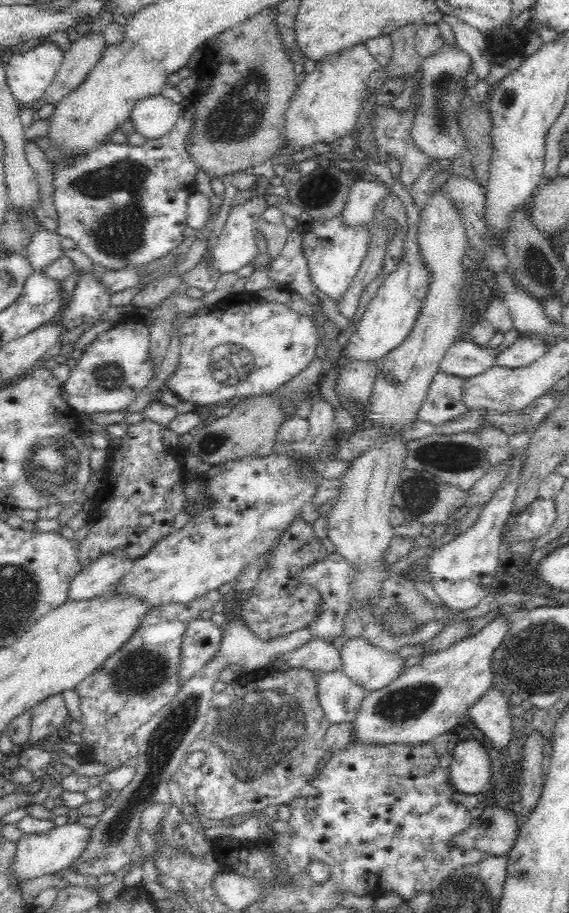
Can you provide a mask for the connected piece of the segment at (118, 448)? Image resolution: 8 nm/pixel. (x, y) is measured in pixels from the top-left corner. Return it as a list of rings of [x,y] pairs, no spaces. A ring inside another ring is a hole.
[[[143,418],[139,422],[129,424],[126,428],[126,434],[116,444],[114,449],[116,460],[114,460],[113,465],[103,470],[104,492],[95,498],[94,508],[88,516],[90,532],[82,542],[79,542],[79,560],[83,568],[88,566],[90,562],[94,562],[98,554],[114,549],[120,549],[129,560],[136,560],[152,550],[156,541],[168,536],[174,530],[172,527],[174,518],[176,518],[176,514],[183,511],[185,502],[185,496],[181,489],[184,474],[182,473],[182,466],[176,460],[175,450],[166,448],[160,441],[162,428],[163,425],[160,423]],[[144,514],[152,514],[152,524],[143,526],[140,523],[140,518]]]

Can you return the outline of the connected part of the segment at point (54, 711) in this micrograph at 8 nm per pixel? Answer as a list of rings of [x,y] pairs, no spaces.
[[[54,694],[31,708],[29,746],[53,736],[63,730],[64,718],[68,718],[68,709],[61,694]]]

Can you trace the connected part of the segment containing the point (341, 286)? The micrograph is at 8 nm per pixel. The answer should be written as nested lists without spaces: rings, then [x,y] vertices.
[[[340,217],[308,223],[304,227],[300,246],[306,259],[310,282],[335,304],[342,300],[360,268],[361,260],[369,247],[369,228],[370,224],[368,227],[348,229],[342,226]]]

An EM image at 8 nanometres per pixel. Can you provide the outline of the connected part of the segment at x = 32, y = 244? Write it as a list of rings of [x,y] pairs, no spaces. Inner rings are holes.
[[[38,228],[33,232],[31,240],[26,246],[28,254],[26,258],[33,270],[41,270],[47,267],[56,258],[62,256],[62,246],[60,245],[60,235],[57,231]]]

